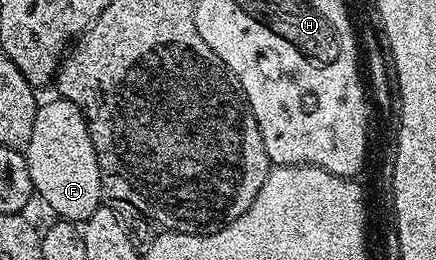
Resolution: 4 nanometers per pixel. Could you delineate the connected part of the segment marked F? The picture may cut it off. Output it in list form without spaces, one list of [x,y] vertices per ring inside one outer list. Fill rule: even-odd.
[[[60,98],[49,100],[46,104],[44,101],[35,114],[35,127],[31,130],[31,142],[23,151],[31,174],[33,191],[39,200],[42,200],[54,212],[54,217],[70,222],[84,222],[89,219],[91,214],[95,214],[97,208],[102,207],[101,178],[103,169],[97,160],[95,146],[91,142],[91,134],[85,116],[77,104]]]

